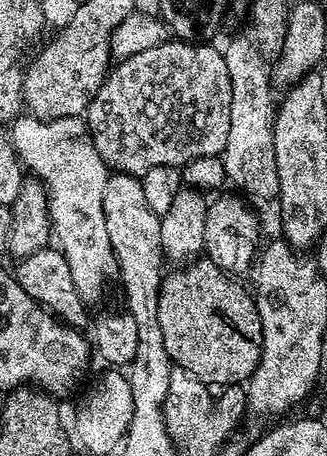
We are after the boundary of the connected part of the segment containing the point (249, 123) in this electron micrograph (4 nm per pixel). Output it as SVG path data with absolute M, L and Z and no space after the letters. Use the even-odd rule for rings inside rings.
M248 36L232 39L222 51L232 80L231 127L222 155L226 177L247 197L273 201L280 192L273 144L276 98L272 94L274 84L268 62Z

